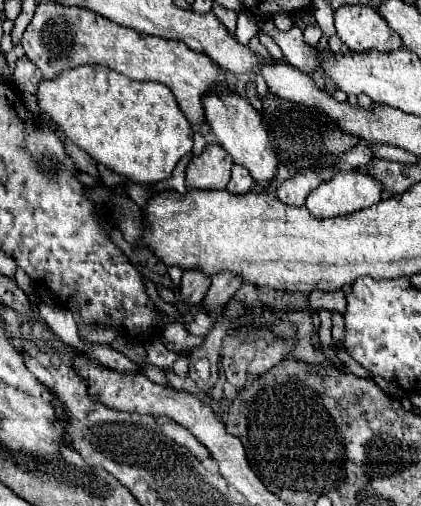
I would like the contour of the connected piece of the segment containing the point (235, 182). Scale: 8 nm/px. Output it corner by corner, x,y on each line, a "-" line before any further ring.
234,164
234,168
232,168
232,178
230,178
230,182
228,182
228,192
240,196
240,194
250,192
252,186
254,186
254,182
252,182
252,176
248,174
248,170
246,170
244,166

